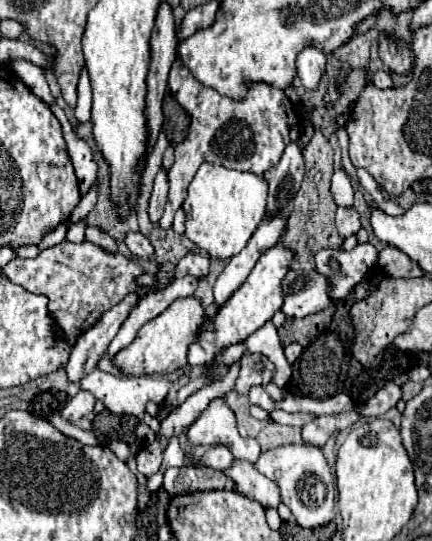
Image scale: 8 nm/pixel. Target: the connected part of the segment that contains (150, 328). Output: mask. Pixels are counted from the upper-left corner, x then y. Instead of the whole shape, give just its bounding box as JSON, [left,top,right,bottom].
[113,296,207,376]

